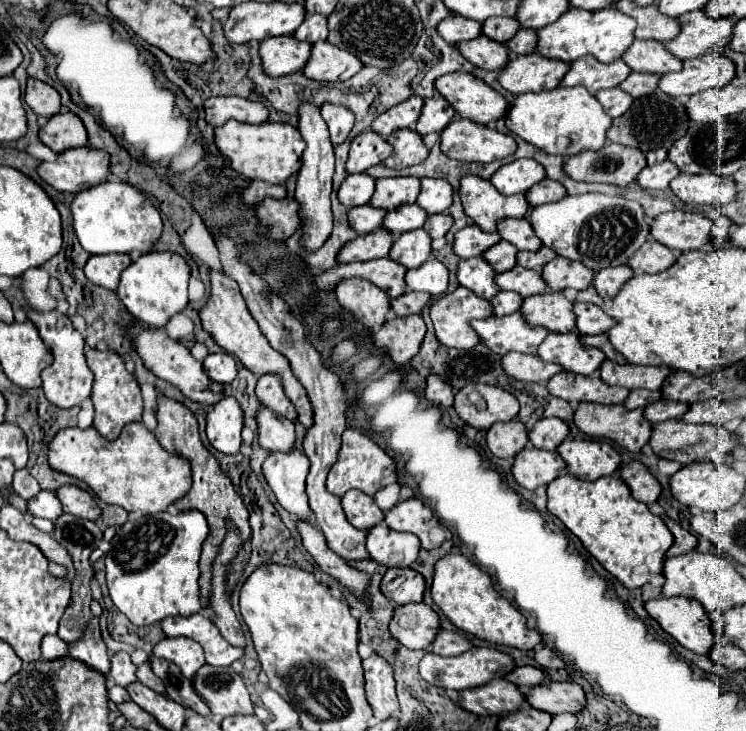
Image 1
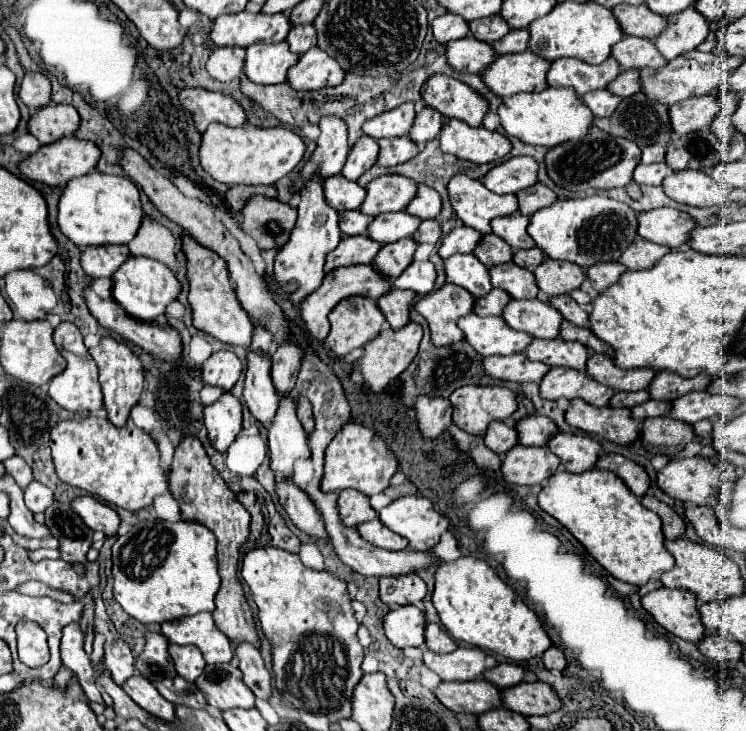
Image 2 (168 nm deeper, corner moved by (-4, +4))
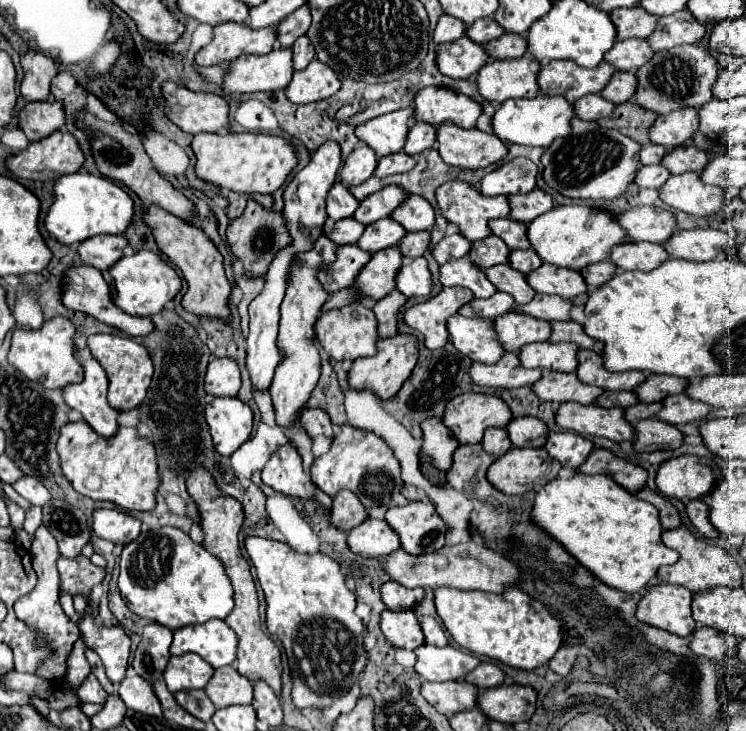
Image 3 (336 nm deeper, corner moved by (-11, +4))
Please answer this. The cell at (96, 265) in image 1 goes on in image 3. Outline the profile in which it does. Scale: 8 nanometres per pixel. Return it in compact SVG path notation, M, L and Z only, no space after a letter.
M97 235L79 243L79 255L85 265L91 265L99 271L109 271L121 257L129 241L123 235Z

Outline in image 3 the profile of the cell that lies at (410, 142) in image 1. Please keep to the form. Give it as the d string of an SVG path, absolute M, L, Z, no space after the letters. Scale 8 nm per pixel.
M405 151L391 153L391 155L385 155L383 159L379 159L375 175L387 177L387 175L393 175L393 173L405 173L405 171L413 169L413 165L415 165L415 157L407 155Z

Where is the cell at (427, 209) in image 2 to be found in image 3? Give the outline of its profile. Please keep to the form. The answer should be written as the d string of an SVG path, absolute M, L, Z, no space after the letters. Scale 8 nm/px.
M411 195L391 217L407 227L407 231L429 231L435 225L435 209L421 195Z

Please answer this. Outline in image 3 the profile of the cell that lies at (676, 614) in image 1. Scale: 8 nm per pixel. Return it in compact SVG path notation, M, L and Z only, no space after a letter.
M661 583L649 587L637 605L637 617L679 637L691 637L697 629L691 617L691 593L679 585Z

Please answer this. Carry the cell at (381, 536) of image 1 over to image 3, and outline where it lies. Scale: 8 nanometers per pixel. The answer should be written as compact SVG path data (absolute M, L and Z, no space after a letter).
M367 519L353 531L349 531L347 539L353 553L359 553L363 557L385 557L401 547L399 537L383 519Z

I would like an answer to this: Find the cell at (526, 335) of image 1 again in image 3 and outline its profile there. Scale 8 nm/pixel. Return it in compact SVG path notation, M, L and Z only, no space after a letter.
M457 313L447 319L447 329L453 345L473 361L497 363L507 353L491 319L473 319Z

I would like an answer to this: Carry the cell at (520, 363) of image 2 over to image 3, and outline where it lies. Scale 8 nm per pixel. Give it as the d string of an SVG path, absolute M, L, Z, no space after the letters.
M507 353L503 359L495 365L485 365L485 363L473 363L471 365L471 379L477 385L485 387L523 387L523 385L533 385L541 379L541 369L525 369L519 363L517 353Z

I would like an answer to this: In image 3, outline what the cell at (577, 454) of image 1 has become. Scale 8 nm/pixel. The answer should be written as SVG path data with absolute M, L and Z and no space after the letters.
M563 431L563 433L549 433L545 449L563 467L577 469L581 467L581 463L585 463L587 455L595 449L595 445L579 433Z

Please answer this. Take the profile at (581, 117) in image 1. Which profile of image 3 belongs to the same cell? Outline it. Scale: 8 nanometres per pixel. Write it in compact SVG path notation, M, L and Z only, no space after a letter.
M537 95L533 99L507 99L493 117L493 129L501 141L509 141L517 145L549 147L557 137L567 137L571 133L573 117L575 117L575 109L563 95L557 95L557 97Z

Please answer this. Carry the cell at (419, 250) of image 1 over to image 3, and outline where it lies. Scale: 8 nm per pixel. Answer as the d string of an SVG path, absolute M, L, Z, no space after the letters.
M387 247L371 257L371 261L357 275L355 285L369 299L381 299L395 289L395 277L403 265L399 247Z

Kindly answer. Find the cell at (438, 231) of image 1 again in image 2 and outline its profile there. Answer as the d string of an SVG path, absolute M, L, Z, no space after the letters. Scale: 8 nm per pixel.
M426 219L420 223L418 231L412 235L416 243L432 243L436 245L440 241L440 223L436 219Z

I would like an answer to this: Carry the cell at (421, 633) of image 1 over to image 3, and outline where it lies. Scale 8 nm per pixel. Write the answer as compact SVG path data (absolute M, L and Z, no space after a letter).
M413 609L401 611L383 611L381 613L381 631L395 647L417 649L425 643L421 625L413 613Z

